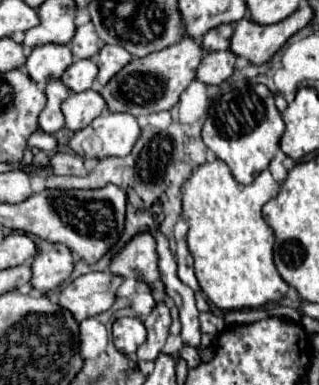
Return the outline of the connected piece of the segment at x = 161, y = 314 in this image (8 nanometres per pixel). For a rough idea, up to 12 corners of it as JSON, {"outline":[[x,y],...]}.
{"outline":[[157,303],[145,319],[147,341],[135,365],[155,361],[171,325],[169,307]]}

